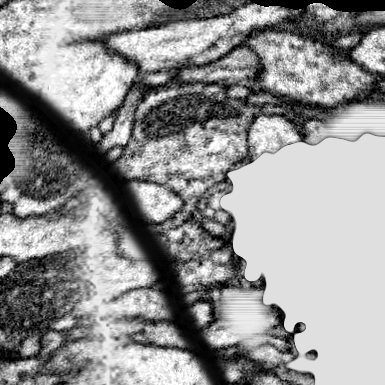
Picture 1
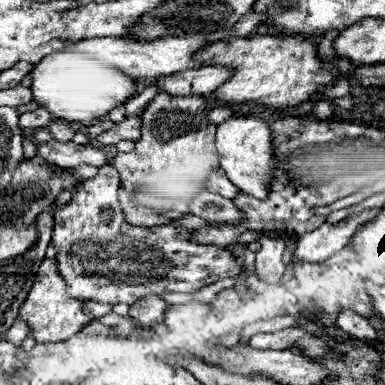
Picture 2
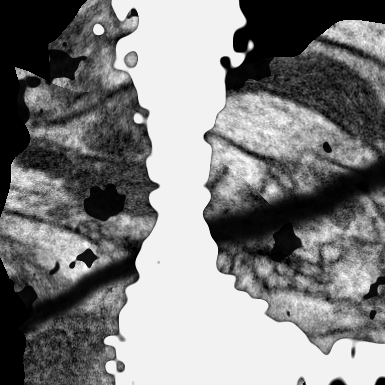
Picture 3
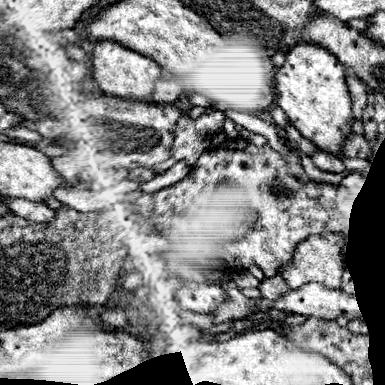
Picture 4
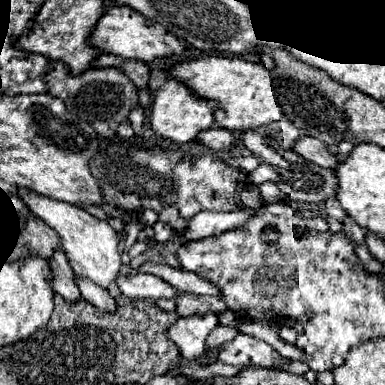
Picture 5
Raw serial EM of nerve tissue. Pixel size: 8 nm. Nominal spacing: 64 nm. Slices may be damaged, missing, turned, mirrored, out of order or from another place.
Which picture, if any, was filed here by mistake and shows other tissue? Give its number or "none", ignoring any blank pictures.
none

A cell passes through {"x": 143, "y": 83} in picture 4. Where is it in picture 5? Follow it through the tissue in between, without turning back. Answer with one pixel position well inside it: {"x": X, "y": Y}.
{"x": 177, "y": 113}

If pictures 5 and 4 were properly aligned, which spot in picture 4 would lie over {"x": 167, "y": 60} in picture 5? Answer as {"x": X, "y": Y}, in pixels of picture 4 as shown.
{"x": 100, "y": 17}

